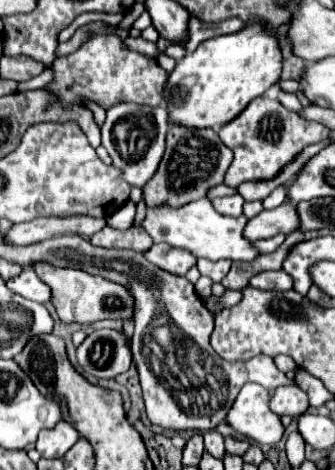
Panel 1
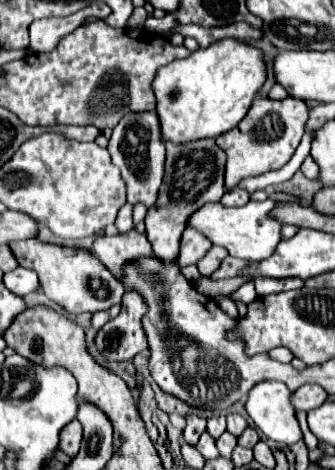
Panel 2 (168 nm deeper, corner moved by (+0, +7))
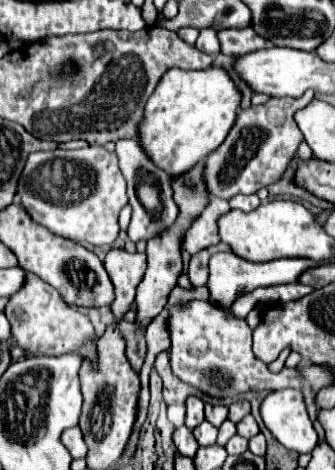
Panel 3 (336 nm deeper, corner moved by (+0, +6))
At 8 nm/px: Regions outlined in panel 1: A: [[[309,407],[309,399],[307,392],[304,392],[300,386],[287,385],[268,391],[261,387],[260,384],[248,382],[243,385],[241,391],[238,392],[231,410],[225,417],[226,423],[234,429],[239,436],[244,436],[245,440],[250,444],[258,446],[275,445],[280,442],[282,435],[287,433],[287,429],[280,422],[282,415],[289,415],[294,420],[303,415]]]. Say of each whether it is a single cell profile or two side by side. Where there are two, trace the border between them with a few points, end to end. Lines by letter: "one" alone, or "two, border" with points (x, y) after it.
A: two, border (271, 392), (268, 406), (280, 416)

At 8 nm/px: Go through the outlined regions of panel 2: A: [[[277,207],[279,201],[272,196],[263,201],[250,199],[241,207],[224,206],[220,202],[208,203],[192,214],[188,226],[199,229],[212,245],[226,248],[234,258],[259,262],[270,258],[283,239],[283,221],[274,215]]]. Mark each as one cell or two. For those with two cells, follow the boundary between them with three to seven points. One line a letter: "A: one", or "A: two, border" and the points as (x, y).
A: one

